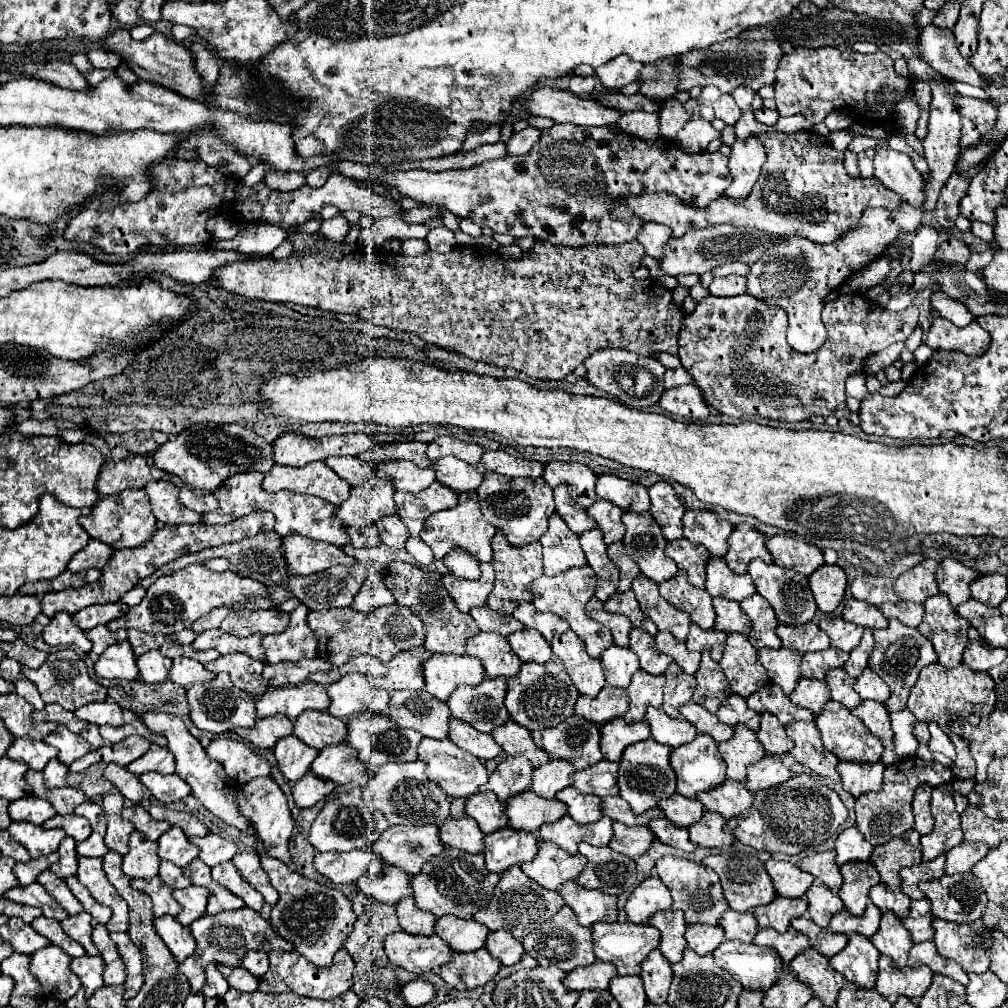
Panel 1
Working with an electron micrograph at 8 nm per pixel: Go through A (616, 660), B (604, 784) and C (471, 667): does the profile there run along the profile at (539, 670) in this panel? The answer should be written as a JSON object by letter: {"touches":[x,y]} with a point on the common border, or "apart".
{"A":"apart","B":"apart","C":"apart"}

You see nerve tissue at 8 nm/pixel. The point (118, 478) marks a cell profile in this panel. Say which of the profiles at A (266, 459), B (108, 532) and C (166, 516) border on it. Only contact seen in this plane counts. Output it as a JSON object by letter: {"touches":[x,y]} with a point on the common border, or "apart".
{"A":{"touches":[160,468]},"B":{"touches":[122,491]},"C":{"touches":[159,480]}}

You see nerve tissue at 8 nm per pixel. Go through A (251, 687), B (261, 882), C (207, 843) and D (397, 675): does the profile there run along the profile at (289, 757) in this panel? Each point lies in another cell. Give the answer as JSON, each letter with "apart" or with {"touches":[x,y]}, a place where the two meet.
{"A":"apart","B":"apart","C":"apart","D":"apart"}

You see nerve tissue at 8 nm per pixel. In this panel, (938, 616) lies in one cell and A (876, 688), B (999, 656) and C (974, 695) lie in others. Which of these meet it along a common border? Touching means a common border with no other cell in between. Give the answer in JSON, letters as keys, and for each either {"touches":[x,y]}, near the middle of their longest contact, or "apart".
{"A":"apart","B":{"touches":[966,645]},"C":{"touches":[949,666]}}

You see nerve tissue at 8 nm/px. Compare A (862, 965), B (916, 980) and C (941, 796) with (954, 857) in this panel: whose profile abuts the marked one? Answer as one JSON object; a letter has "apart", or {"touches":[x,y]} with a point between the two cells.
{"A":"apart","B":"apart","C":{"touches":[954,846]}}

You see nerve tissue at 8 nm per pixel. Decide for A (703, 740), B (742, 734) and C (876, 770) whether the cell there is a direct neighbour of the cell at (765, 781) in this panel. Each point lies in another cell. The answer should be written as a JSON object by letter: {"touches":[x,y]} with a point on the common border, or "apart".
{"A":"apart","B":{"touches":[751,765]},"C":"apart"}

